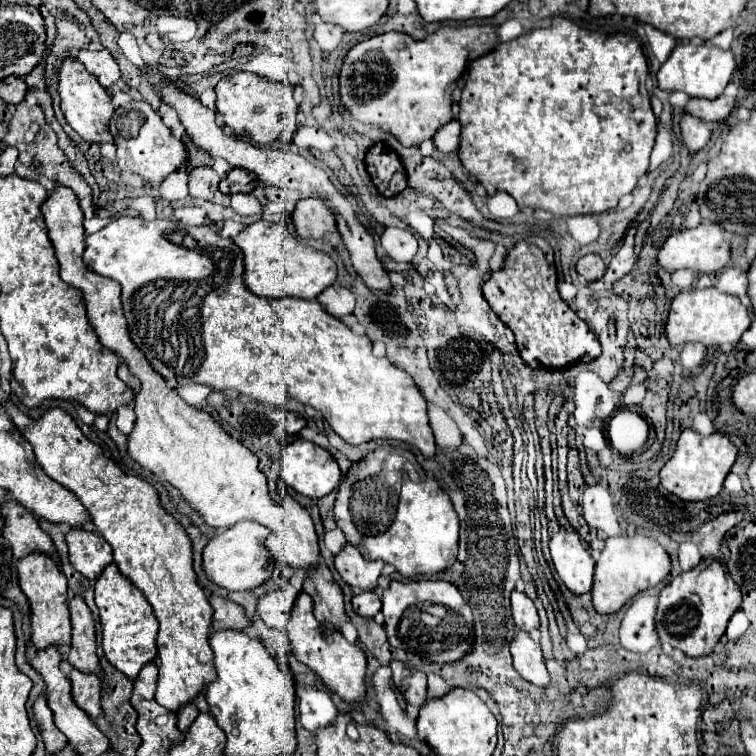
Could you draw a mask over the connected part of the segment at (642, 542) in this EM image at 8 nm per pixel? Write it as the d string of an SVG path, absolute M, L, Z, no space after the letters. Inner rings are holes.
M638 532L632 536L608 538L600 554L600 560L596 562L592 604L600 614L618 612L638 592L654 588L658 582L662 582L668 576L668 572L670 572L670 556L652 536Z

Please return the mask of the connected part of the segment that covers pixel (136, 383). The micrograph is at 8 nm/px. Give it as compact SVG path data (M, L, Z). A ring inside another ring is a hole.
M122 362L120 366L118 366L118 376L134 390L134 394L138 394L140 392L140 380L128 370L128 364L126 362Z

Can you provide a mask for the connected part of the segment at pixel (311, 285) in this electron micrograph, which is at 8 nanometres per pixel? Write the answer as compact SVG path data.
M254 222L242 230L234 242L244 252L244 282L246 286L264 298L282 298L294 296L304 300L314 300L336 280L334 260L320 250L296 244L296 236L288 232L285 223Z

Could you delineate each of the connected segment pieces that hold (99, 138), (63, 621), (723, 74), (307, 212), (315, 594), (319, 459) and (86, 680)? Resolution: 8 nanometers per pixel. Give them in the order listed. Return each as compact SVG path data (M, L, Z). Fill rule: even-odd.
M66 58L60 66L58 92L60 92L60 108L66 116L66 122L72 126L72 130L88 144L104 144L104 130L108 128L110 118L116 110L106 88L102 88L100 82L86 72L82 62L74 58Z
M28 554L18 562L18 580L20 588L30 604L30 628L32 628L32 646L42 650L46 646L68 648L72 640L72 624L66 600L66 576L60 570L58 562L46 554Z
M678 42L676 48L672 50L670 58L658 70L658 86L660 86L660 90L686 92L692 98L696 96L696 98L714 100L724 92L726 84L732 80L734 70L736 70L736 60L734 60L732 50L722 50L708 42L702 42L702 44Z
M314 198L298 200L292 220L294 220L296 232L302 238L322 238L326 232L336 230L336 220L330 208L326 208L322 200L314 200Z
M320 564L316 572L304 580L302 592L312 596L314 616L320 624L328 624L332 626L332 630L342 630L342 626L350 622L342 588L336 584L326 564Z
M296 440L296 442L288 444L282 450L279 462L280 479L284 484L289 488L294 488L296 492L308 496L308 498L322 498L322 496L330 494L342 478L338 462L332 458L332 454L310 440Z
M74 668L70 672L70 682L72 682L72 698L74 698L74 702L90 718L102 716L102 704L100 704L102 682L100 682L100 678L96 674L84 674L84 672Z

